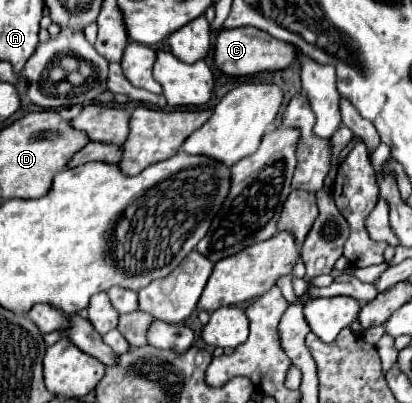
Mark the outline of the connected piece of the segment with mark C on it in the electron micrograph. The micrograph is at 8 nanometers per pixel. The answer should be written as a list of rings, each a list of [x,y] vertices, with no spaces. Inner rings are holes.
[[[232,28],[222,30],[214,44],[214,60],[224,74],[230,76],[252,76],[258,72],[274,72],[288,68],[298,58],[294,44],[276,40],[258,28]]]

